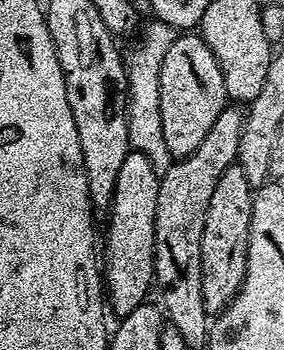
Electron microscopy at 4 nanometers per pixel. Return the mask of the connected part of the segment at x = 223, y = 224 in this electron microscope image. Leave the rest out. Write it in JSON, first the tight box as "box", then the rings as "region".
{"box":[201,165,254,316],"region":[[[231,165],[215,184],[201,241],[203,260],[203,304],[210,316],[225,310],[245,279],[247,272],[247,244],[251,232],[251,206],[254,187],[247,184],[247,176],[239,165]]]}

